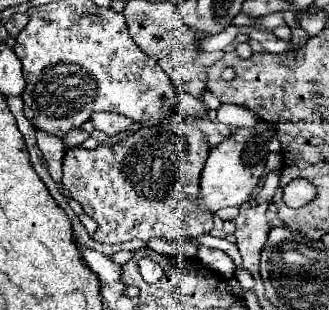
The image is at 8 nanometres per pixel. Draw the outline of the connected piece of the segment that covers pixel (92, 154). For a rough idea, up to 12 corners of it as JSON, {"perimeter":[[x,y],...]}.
{"perimeter":[[184,121],[94,151],[62,185],[94,241],[198,239],[210,145]]}

